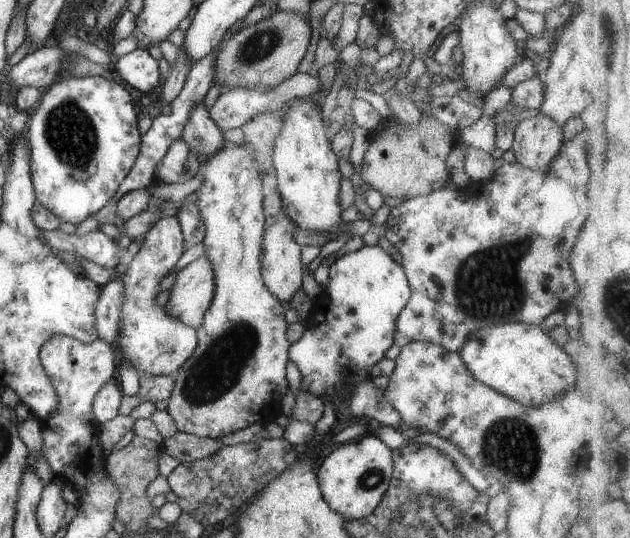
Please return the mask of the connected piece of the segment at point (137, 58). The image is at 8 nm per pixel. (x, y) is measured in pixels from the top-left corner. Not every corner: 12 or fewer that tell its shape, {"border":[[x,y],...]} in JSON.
{"border":[[146,48],[118,57],[113,69],[144,94],[159,84]]}

